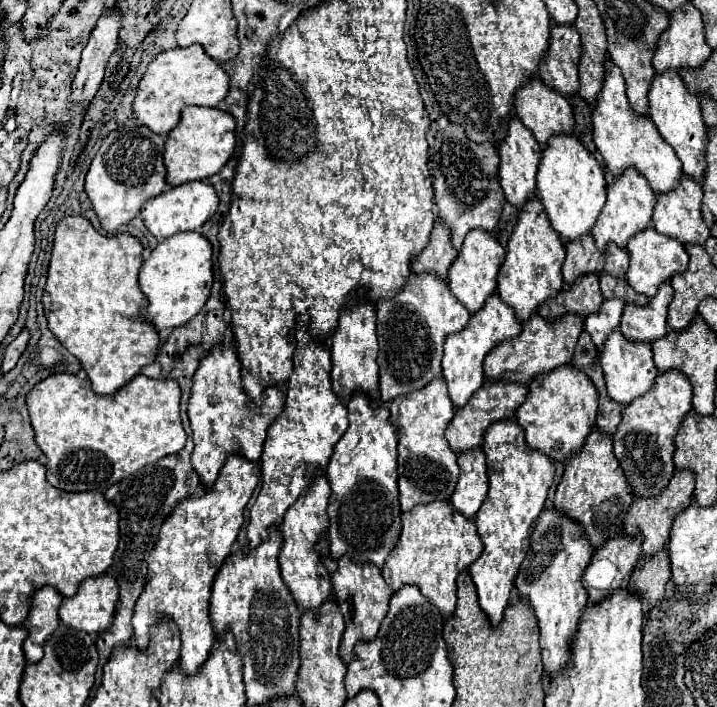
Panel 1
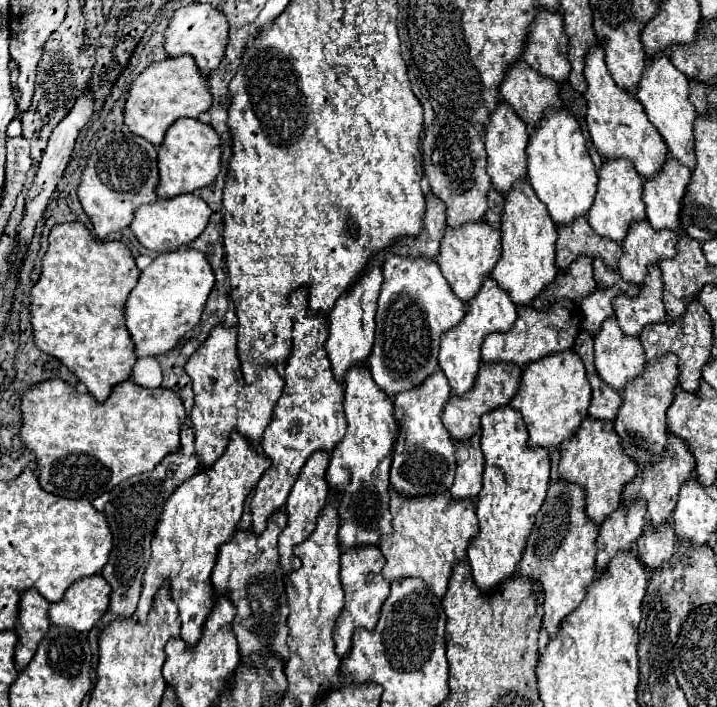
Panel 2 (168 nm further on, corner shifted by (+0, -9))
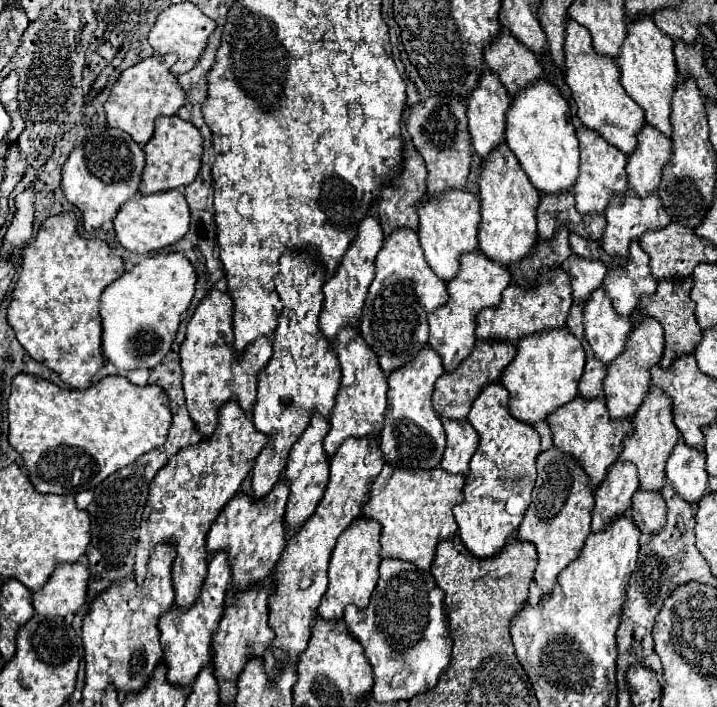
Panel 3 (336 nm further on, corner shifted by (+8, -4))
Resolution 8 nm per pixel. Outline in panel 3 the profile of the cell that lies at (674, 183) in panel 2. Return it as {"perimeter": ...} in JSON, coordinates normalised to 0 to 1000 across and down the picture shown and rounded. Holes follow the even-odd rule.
{"perimeter":[[[898,177],[893,182],[887,214],[876,219],[873,231],[876,262],[879,267],[884,267],[887,276],[901,279],[907,273],[915,273],[923,239],[937,219],[934,202],[934,194],[907,177]]]}

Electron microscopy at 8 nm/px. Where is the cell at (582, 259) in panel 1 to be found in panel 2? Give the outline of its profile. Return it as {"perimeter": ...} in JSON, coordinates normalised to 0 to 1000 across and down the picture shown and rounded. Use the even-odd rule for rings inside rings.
{"perimeter":[[[806,308],[792,320],[778,322],[778,342],[775,342],[775,376],[778,382],[789,382],[803,365],[823,362],[840,365],[848,379],[862,382],[862,365],[868,362],[868,351],[848,337],[834,334],[817,308]]]}

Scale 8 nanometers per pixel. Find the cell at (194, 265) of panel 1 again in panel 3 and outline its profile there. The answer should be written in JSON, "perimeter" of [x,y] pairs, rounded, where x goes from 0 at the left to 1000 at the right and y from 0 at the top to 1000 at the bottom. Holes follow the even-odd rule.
{"perimeter":[[[215,358],[153,400],[139,417],[142,502],[170,525],[215,522],[240,494],[251,448],[271,420],[273,383],[254,358]]]}

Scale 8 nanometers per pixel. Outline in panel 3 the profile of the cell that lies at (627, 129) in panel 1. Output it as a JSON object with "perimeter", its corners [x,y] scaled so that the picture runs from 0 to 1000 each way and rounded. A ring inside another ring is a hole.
{"perimeter":[[[789,27],[787,92],[789,92],[789,117],[798,126],[798,137],[803,143],[812,177],[826,185],[834,185],[851,205],[879,219],[890,202],[887,191],[893,180],[901,174],[898,157],[884,140],[879,140],[879,134],[865,120],[865,98],[859,86],[854,81],[831,75],[820,41],[801,27]]]}

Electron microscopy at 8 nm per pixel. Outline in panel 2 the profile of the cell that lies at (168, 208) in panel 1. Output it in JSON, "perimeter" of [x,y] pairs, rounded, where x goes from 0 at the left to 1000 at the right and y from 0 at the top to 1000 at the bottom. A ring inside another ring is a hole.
{"perimeter":[[[271,272],[268,274],[251,274],[251,277],[243,277],[237,283],[220,283],[215,289],[198,289],[190,297],[181,322],[201,351],[215,354],[215,356],[234,356],[234,354],[245,354],[248,348],[257,348],[257,345],[273,339],[282,331],[282,325],[287,322],[293,303],[296,303],[296,297],[279,280],[279,274],[271,274]]]}

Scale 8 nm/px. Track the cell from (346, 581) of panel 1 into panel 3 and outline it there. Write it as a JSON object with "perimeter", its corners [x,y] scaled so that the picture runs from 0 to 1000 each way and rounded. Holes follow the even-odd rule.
{"perimeter":[[[499,731],[471,762],[469,777],[460,791],[457,805],[457,836],[444,856],[444,870],[452,876],[474,876],[483,856],[499,856],[502,861],[513,856],[513,847],[527,825],[527,799],[530,799],[530,743],[522,734]]]}

